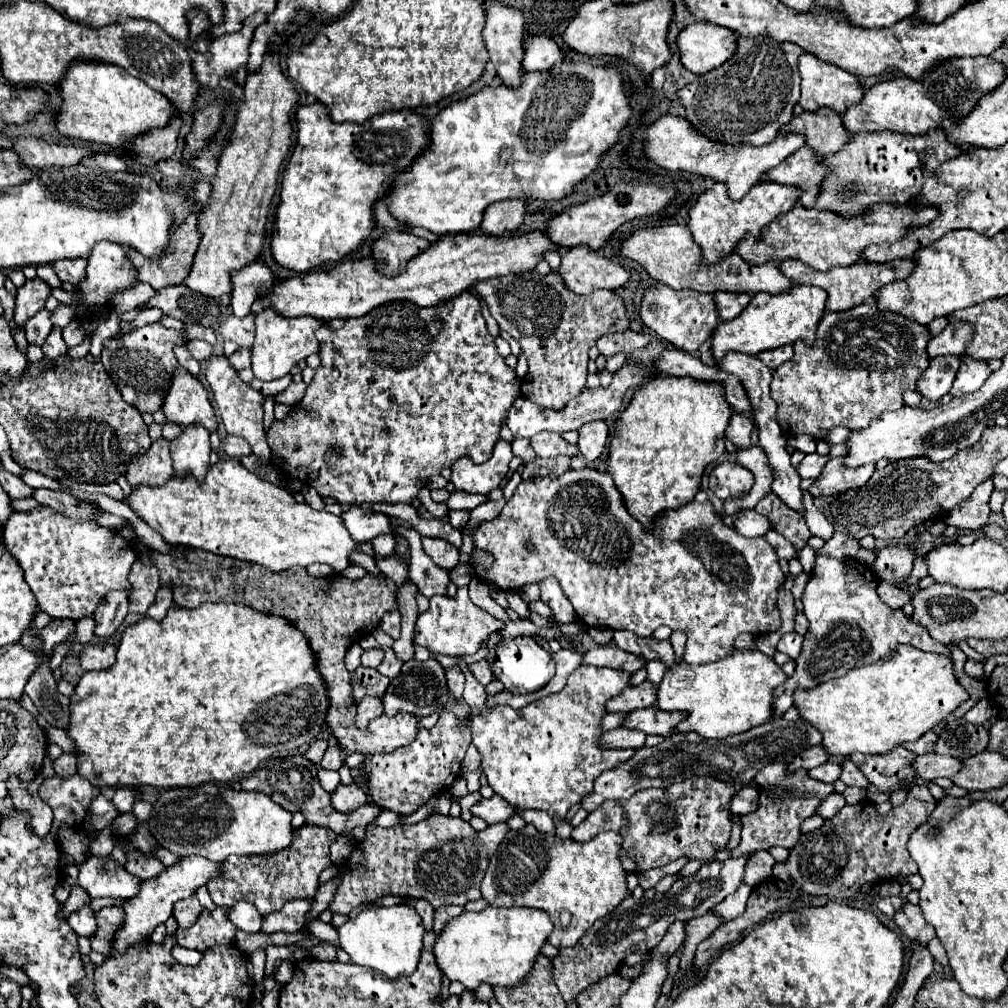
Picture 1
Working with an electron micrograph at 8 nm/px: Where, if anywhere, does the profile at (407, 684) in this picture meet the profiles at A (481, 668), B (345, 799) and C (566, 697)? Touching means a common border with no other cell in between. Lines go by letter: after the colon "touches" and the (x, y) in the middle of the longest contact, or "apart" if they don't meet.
A: apart
B: apart
C: touches (431, 658)

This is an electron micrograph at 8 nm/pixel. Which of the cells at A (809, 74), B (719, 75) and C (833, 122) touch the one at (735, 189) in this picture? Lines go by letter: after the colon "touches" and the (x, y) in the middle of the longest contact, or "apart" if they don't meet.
A: apart
B: touches (726, 142)
C: touches (796, 132)

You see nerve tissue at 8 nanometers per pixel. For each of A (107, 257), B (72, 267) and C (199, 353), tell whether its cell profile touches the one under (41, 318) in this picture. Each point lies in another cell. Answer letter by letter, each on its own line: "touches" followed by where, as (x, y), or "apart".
A: touches (50, 319)
B: apart
C: apart

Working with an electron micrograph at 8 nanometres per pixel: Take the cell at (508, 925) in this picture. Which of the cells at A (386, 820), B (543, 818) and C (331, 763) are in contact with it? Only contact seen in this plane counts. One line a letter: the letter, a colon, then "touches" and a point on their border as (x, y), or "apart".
A: apart
B: apart
C: apart

